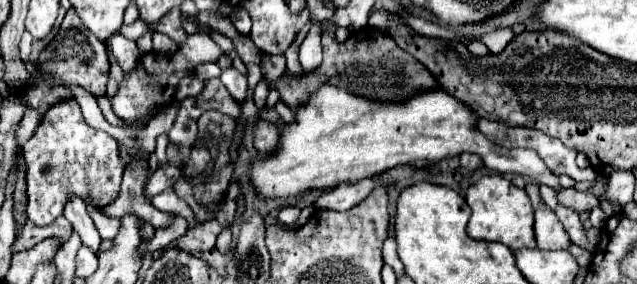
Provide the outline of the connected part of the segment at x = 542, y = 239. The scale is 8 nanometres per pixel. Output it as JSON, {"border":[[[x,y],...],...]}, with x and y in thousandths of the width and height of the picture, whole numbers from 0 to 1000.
{"border":[[[826,648],[826,683],[835,704],[838,725],[838,824],[845,873],[851,880],[885,880],[895,852],[892,824],[885,817],[882,789],[876,782],[873,754],[851,711],[845,655]]]}

